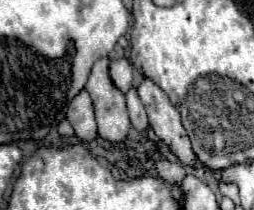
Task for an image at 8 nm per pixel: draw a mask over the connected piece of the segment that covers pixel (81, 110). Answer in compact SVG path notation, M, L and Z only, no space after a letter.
M80 91L76 99L68 105L66 119L74 127L74 133L80 141L92 141L96 137L96 119L94 119L94 107L88 91Z

